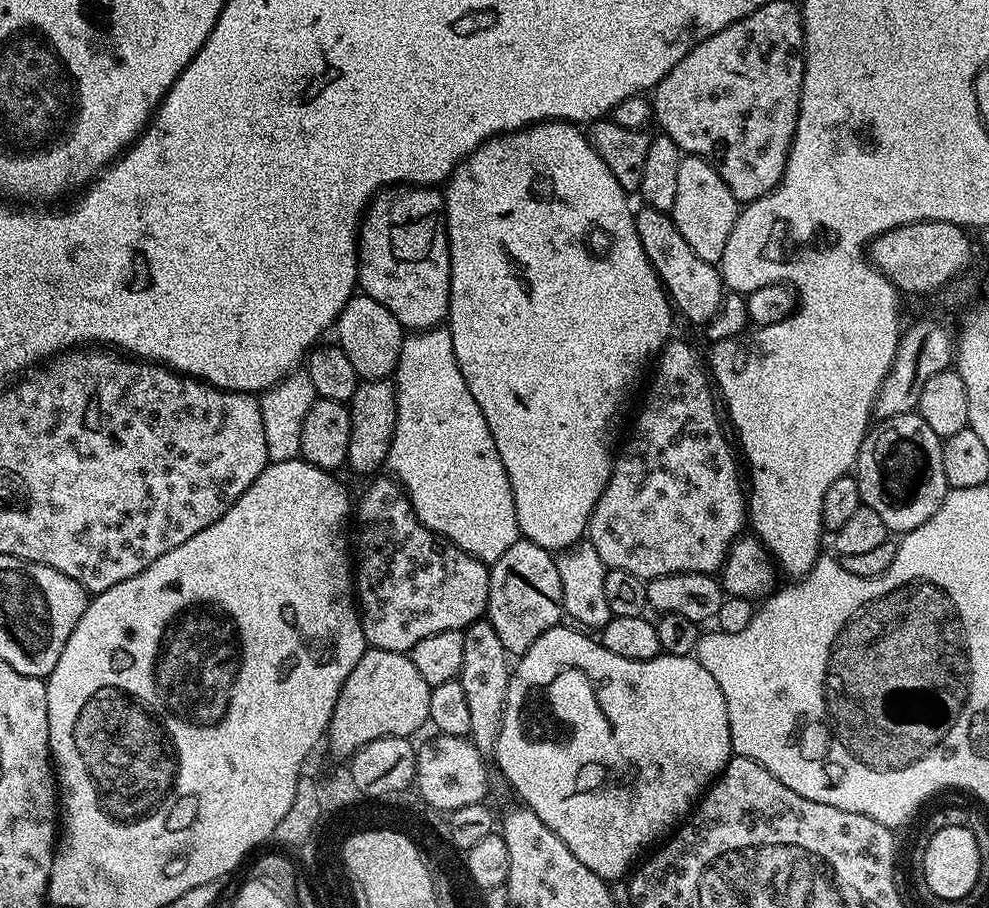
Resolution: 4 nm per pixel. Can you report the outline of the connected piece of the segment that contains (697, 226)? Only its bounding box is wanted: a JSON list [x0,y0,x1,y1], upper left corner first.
[670,155,741,265]

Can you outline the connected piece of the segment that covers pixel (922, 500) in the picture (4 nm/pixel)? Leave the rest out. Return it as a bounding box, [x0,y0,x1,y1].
[854,411,950,534]

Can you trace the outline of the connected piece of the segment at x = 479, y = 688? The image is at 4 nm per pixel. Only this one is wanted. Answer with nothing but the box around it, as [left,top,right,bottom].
[458,618,511,754]

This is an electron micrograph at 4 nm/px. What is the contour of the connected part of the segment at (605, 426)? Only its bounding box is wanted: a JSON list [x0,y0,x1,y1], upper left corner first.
[444,120,674,554]

